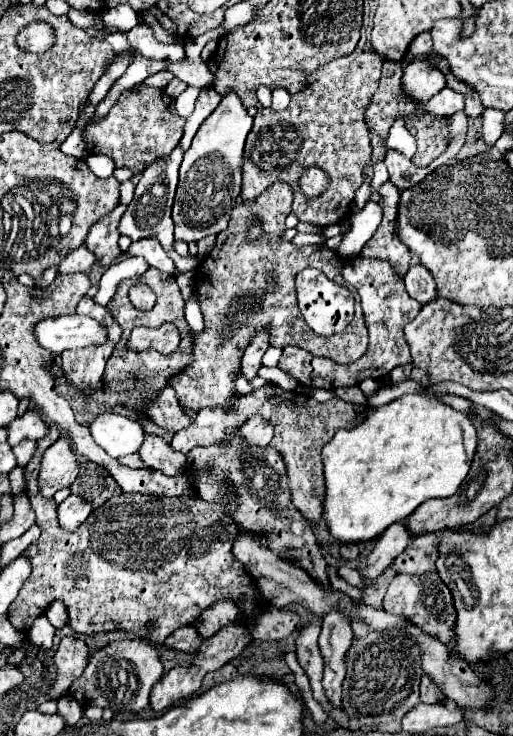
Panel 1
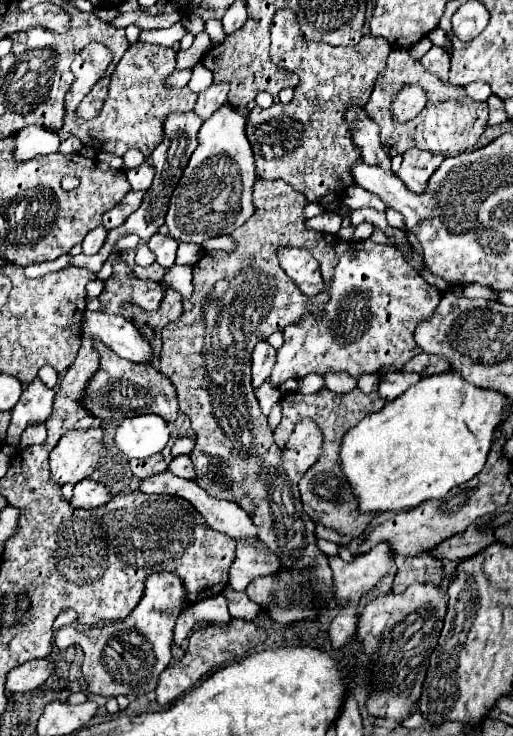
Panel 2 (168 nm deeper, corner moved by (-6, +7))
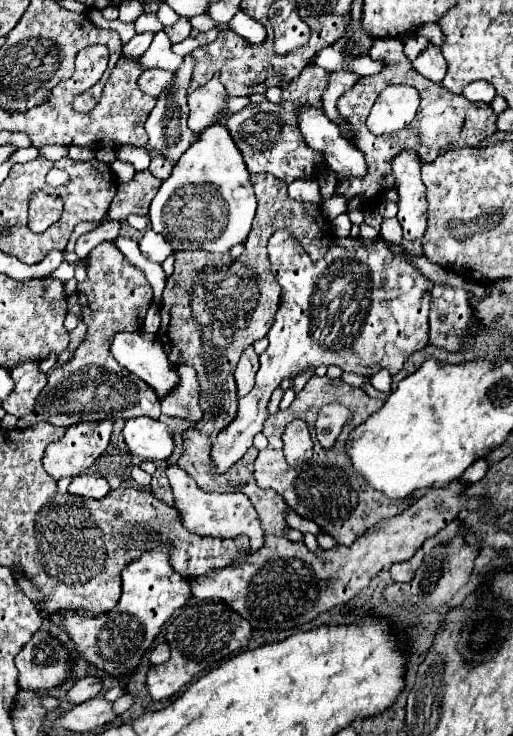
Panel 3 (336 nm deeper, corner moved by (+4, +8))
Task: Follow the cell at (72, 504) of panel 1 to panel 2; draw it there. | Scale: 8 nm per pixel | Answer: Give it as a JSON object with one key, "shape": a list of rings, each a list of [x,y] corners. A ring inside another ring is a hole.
{"shape":[[[85,478],[75,484],[71,508],[97,508],[101,504],[107,504],[109,498],[111,498],[109,490],[103,484],[95,482],[91,478]]]}

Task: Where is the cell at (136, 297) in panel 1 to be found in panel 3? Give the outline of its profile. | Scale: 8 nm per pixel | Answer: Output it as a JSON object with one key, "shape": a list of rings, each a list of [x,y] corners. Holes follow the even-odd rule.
{"shape":[[[111,241],[101,243],[87,255],[87,277],[83,283],[77,283],[77,299],[83,309],[83,323],[87,325],[85,341],[65,365],[55,367],[49,373],[49,381],[37,397],[35,411],[21,417],[17,427],[27,429],[39,421],[47,421],[57,427],[69,427],[79,421],[111,417],[133,419],[139,415],[159,419],[159,397],[145,381],[123,369],[109,351],[109,343],[113,341],[115,333],[135,332],[142,328],[145,313],[153,299],[153,289],[145,273],[131,265]]]}

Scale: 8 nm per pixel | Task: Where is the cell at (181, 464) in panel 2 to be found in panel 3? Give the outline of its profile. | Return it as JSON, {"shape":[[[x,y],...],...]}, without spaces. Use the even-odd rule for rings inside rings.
{"shape":[[[177,465],[167,469],[167,477],[175,495],[175,509],[179,511],[181,523],[187,527],[187,531],[207,537],[221,537],[221,539],[235,539],[239,535],[247,535],[251,541],[251,553],[263,545],[263,529],[259,525],[257,511],[243,493],[205,493]]]}

